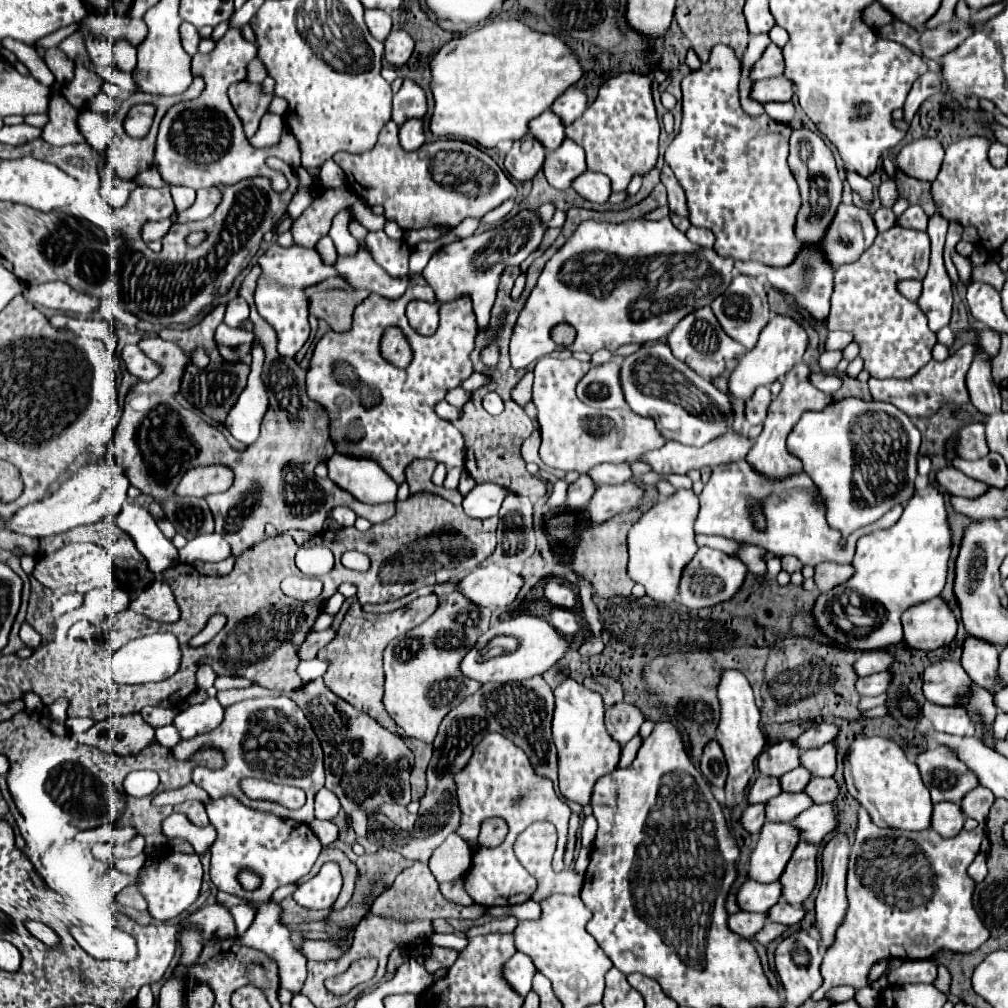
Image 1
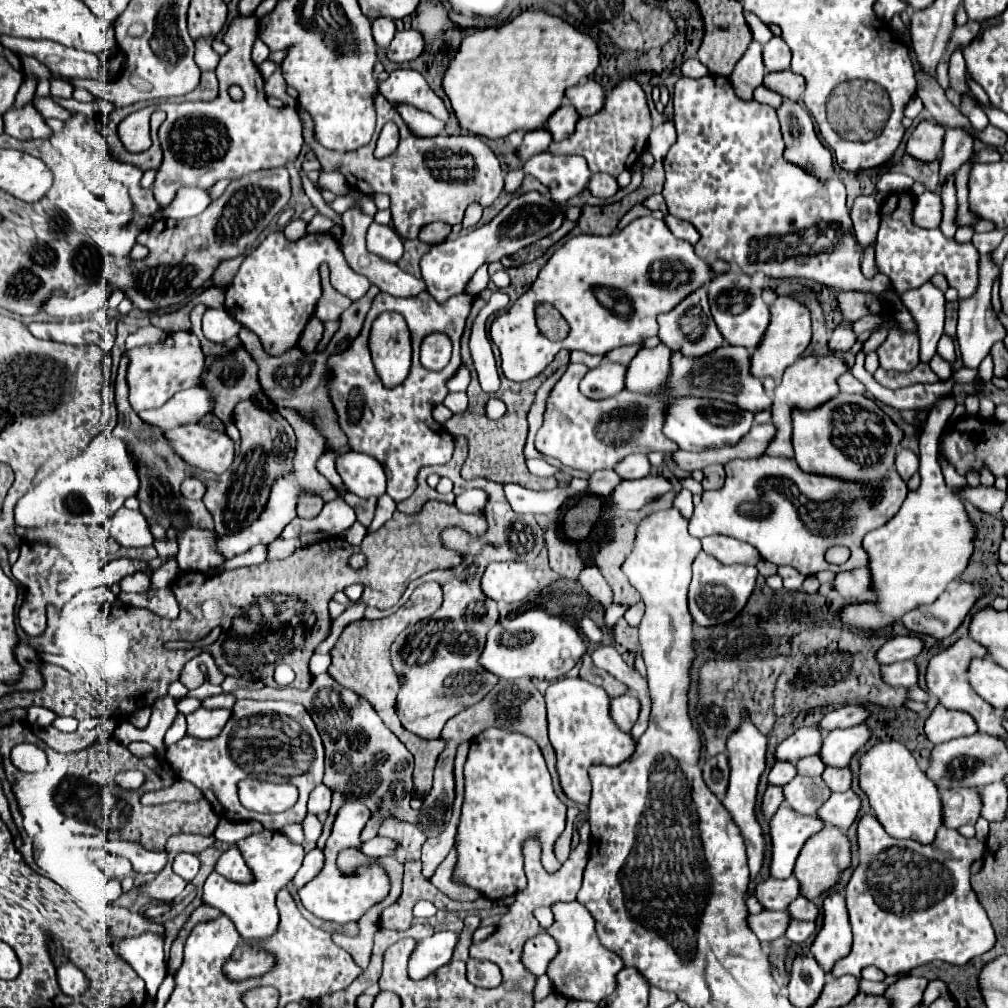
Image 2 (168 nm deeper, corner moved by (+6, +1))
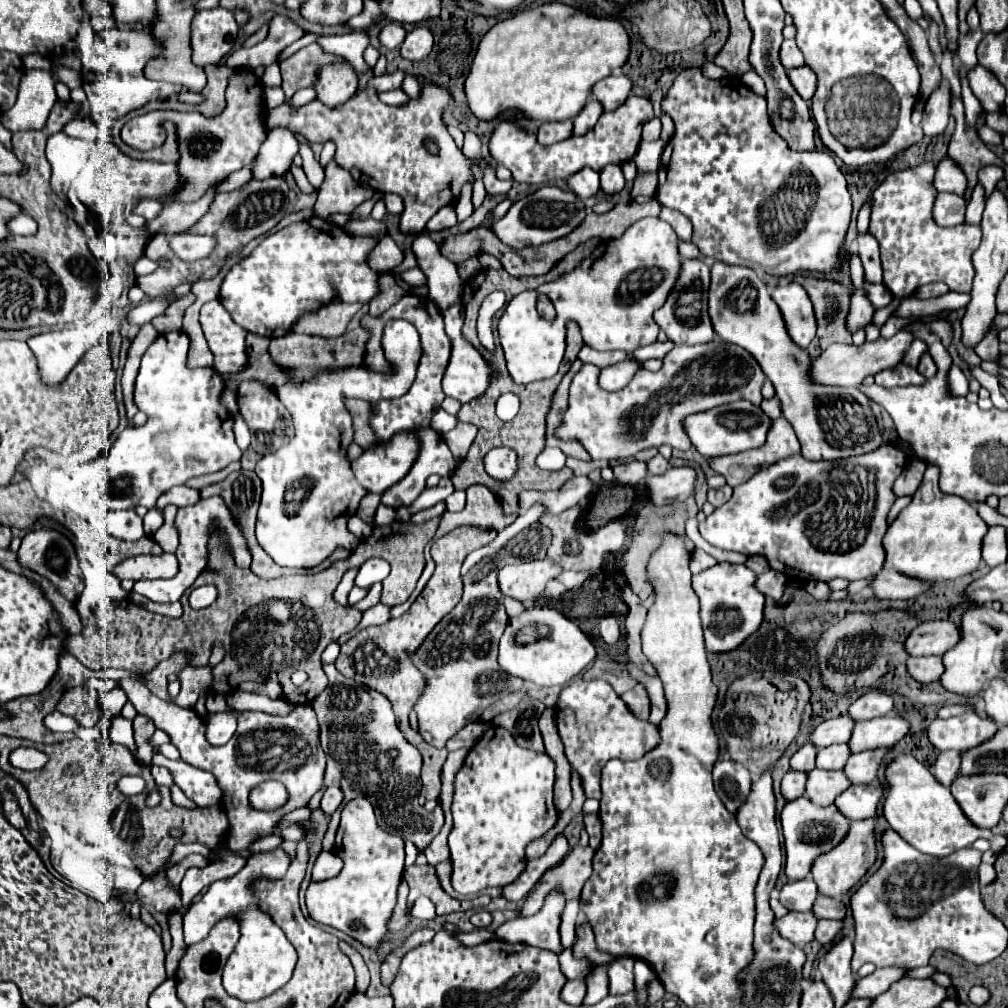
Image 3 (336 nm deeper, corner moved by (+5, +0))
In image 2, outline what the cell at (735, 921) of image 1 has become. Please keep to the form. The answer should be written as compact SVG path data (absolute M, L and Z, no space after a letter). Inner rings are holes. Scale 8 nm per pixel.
M763 910L759 914L749 916L749 926L761 942L773 942L773 940L781 938L785 934L789 922L791 922L789 912Z

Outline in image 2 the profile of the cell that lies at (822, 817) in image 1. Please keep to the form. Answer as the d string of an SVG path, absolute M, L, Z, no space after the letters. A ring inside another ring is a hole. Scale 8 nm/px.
M847 790L841 794L837 792L831 794L831 798L821 806L821 812L817 812L817 816L827 824L847 830L855 822L859 810L861 810L861 798L853 790Z

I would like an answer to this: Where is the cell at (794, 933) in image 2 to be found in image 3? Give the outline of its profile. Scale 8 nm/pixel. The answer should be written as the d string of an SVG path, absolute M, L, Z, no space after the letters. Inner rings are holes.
M820 919L818 921L818 927L816 927L816 941L818 943L830 943L842 929L842 921L826 921L826 919Z

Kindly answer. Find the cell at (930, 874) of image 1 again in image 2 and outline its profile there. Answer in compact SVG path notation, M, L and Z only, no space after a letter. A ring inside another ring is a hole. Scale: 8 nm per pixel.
M873 814L861 816L857 832L859 866L845 888L847 910L853 928L853 948L849 956L841 958L841 962L835 964L835 978L843 974L861 976L861 968L865 966L877 966L885 974L909 972L911 968L917 968L933 960L943 960L961 966L989 952L995 946L995 930L989 922L987 912L977 900L977 894L969 884L971 864L983 856L983 842L979 842L977 838L967 840L951 828L941 828L937 832L937 842L933 842L933 846L921 846L913 840L897 840L885 832L885 828L877 822Z

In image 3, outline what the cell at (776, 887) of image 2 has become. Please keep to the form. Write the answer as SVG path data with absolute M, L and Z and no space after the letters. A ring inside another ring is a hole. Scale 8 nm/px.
M810 875L802 881L790 881L790 883L782 885L782 889L778 893L780 903L788 911L810 911L816 897L818 897L818 889Z

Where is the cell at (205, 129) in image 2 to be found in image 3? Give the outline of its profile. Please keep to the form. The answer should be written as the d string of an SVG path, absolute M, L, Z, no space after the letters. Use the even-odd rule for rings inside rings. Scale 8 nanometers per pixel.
M242 67L236 69L230 75L228 87L226 87L226 107L216 117L204 117L200 111L170 111L174 125L176 125L176 137L178 137L178 161L176 171L180 175L180 187L170 199L144 199L138 203L138 207L132 211L136 215L142 215L146 221L158 217L162 207L166 203L190 203L200 199L212 185L228 177L230 173L250 165L260 145L266 139L266 127L264 127L264 105L262 105L262 83L254 75L252 69Z

